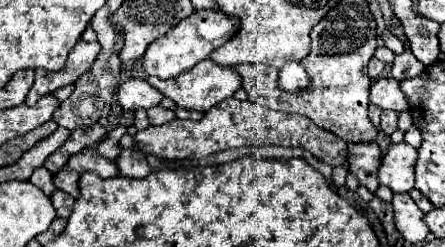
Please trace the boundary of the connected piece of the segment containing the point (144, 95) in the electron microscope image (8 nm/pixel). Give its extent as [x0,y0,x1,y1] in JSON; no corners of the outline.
[118,79,164,109]

